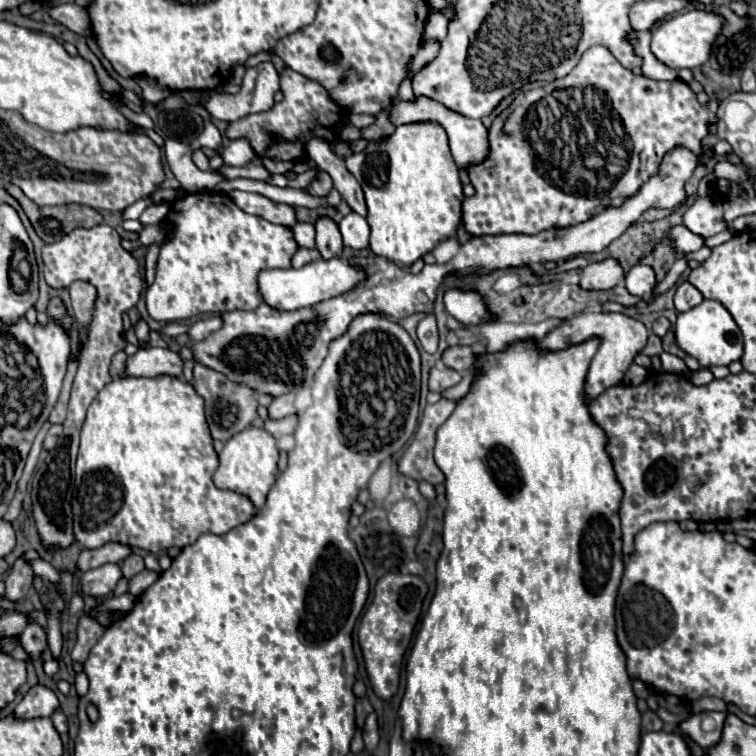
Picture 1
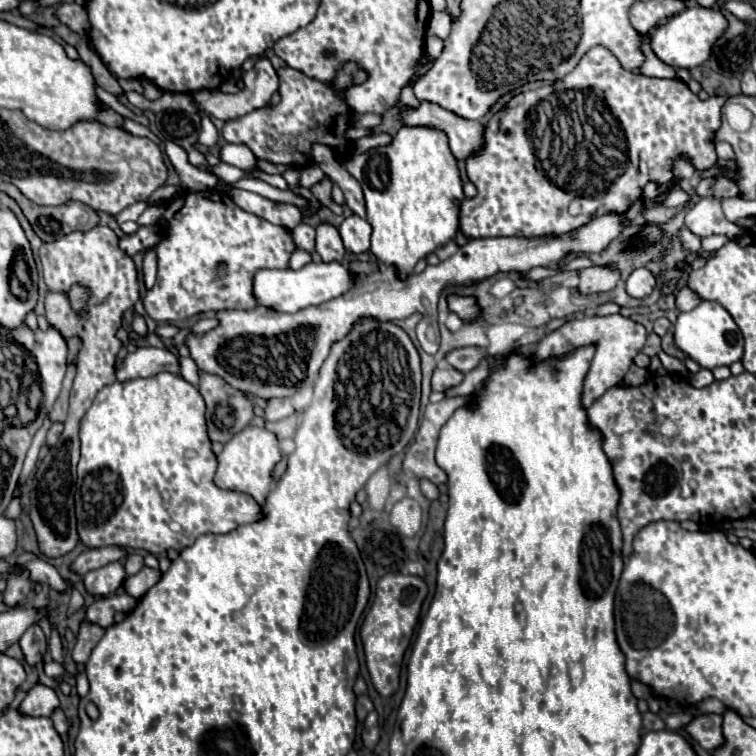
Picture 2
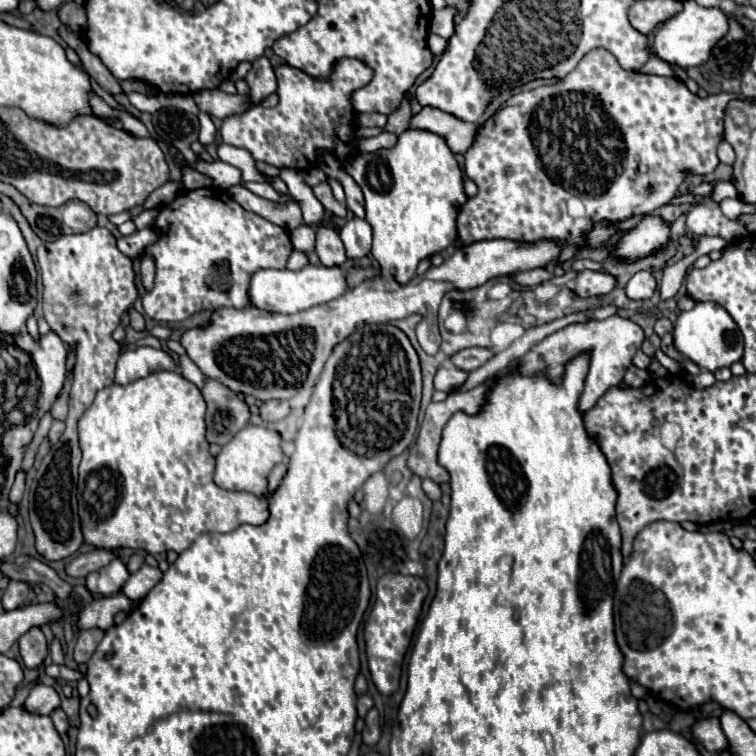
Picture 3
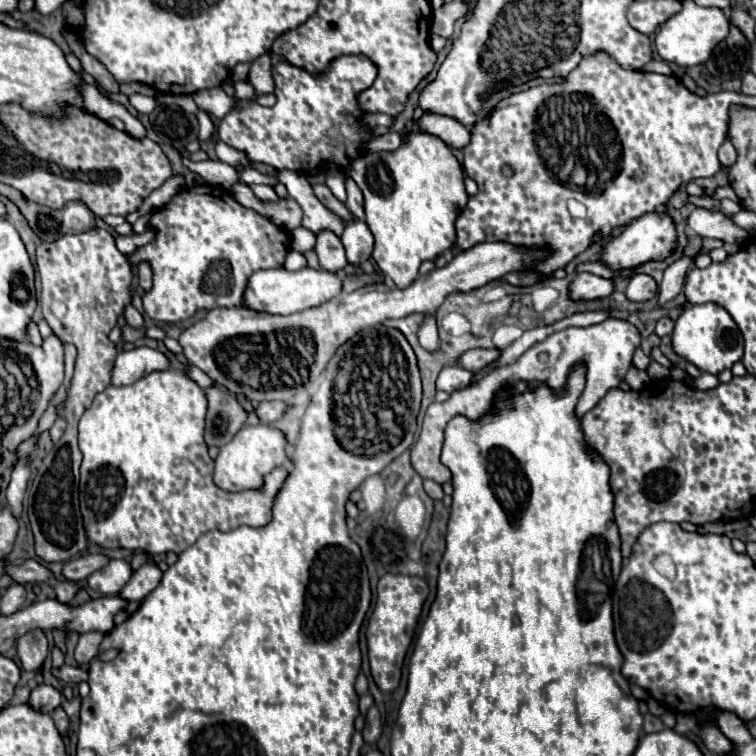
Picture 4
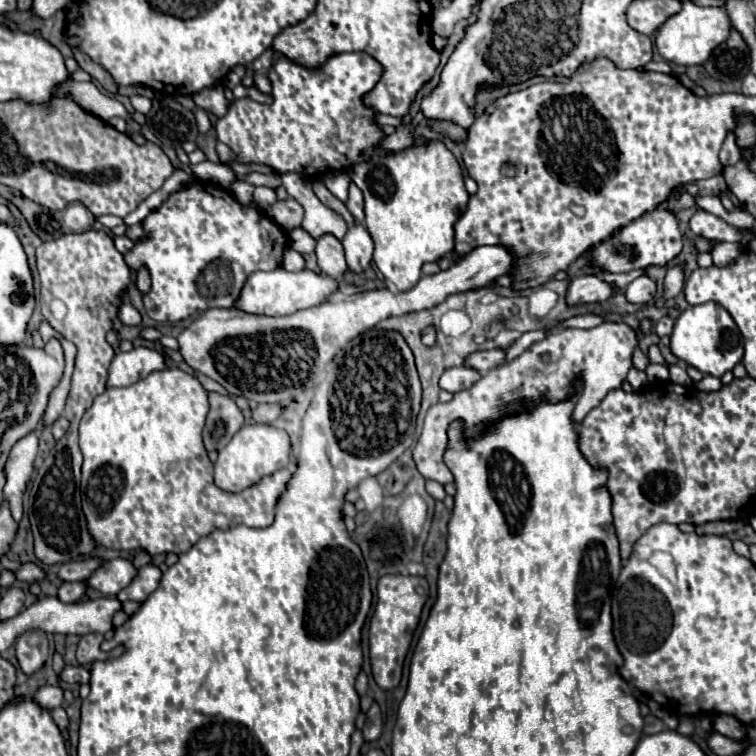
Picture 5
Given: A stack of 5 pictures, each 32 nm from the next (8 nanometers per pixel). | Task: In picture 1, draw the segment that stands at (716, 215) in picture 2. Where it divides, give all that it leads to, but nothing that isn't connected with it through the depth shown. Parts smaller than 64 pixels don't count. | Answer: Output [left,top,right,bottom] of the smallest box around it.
[684,198,728,238]

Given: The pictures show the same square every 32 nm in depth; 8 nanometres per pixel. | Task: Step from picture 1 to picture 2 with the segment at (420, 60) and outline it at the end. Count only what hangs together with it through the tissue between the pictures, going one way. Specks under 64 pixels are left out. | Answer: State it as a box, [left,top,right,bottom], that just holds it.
[422,36,444,64]

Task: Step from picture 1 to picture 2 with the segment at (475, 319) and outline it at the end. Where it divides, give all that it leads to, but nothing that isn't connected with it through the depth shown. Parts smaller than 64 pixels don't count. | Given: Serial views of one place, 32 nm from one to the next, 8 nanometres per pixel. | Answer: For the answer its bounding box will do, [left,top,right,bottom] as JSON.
[448,296,478,320]

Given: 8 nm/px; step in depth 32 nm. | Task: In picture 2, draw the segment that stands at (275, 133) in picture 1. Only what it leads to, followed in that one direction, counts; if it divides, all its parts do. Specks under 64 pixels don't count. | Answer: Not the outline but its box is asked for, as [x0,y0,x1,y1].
[222,64,368,168]

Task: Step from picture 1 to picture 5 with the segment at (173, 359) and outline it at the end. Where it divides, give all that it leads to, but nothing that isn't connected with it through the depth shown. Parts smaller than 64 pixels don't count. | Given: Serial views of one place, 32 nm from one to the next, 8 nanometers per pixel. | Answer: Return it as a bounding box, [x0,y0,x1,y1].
[108,348,164,388]

